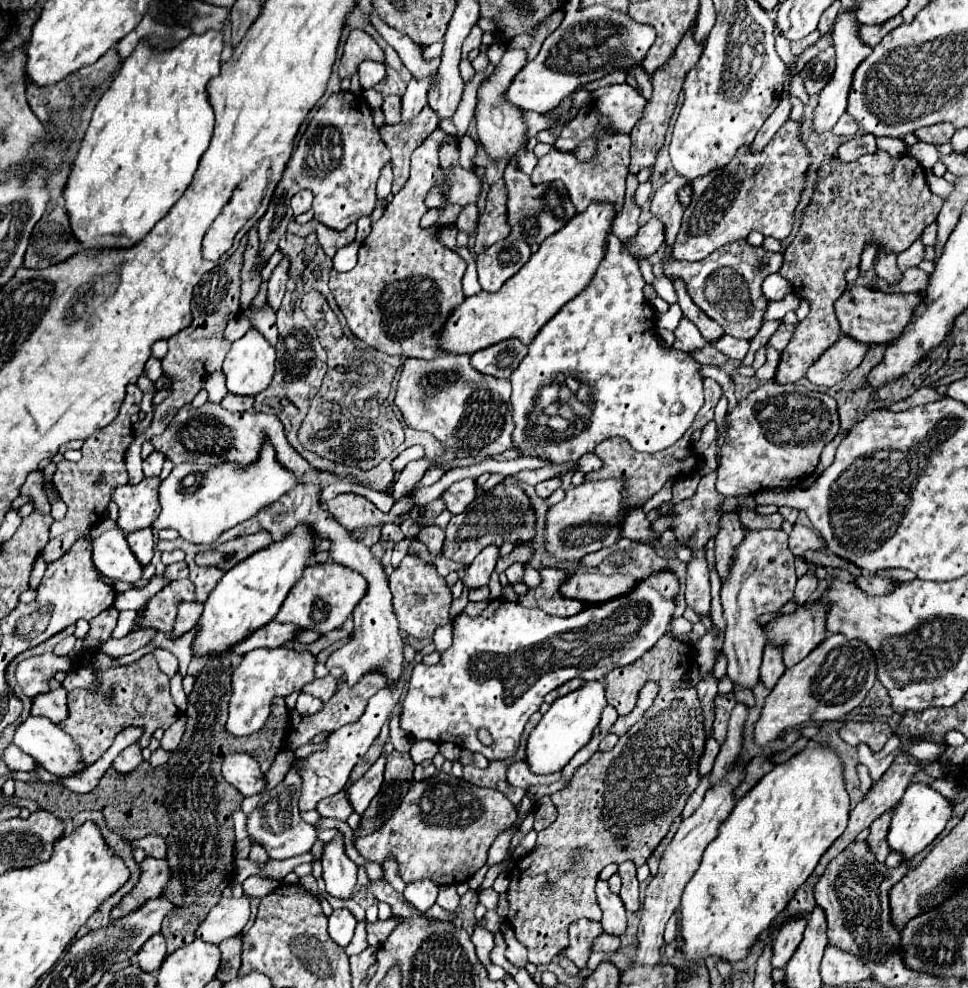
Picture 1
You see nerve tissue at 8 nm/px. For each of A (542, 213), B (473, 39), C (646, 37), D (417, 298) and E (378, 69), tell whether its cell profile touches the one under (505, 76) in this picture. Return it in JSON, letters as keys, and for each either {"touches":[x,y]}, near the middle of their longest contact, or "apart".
{"A":{"touches":[523,171]},"B":"apart","C":{"touches":[509,85]},"D":{"touches":[476,100]},"E":"apart"}

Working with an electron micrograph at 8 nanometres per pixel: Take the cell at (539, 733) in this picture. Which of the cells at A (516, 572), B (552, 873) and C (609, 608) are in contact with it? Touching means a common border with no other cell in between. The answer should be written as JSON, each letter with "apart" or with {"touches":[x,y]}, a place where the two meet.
{"A":"apart","B":{"touches":[605,689]},"C":{"touches":[591,680]}}

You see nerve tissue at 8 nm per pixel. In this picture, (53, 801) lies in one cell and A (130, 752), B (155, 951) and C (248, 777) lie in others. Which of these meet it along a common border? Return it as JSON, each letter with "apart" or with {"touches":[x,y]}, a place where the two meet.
{"A":{"touches":[126,772]},"B":{"touches":[165,941]},"C":{"touches":[226,778]}}

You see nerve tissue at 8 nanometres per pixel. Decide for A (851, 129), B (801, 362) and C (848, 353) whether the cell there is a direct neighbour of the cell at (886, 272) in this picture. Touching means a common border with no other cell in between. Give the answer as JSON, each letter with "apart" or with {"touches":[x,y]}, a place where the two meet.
{"A":"apart","B":{"touches":[887,251]},"C":"apart"}

